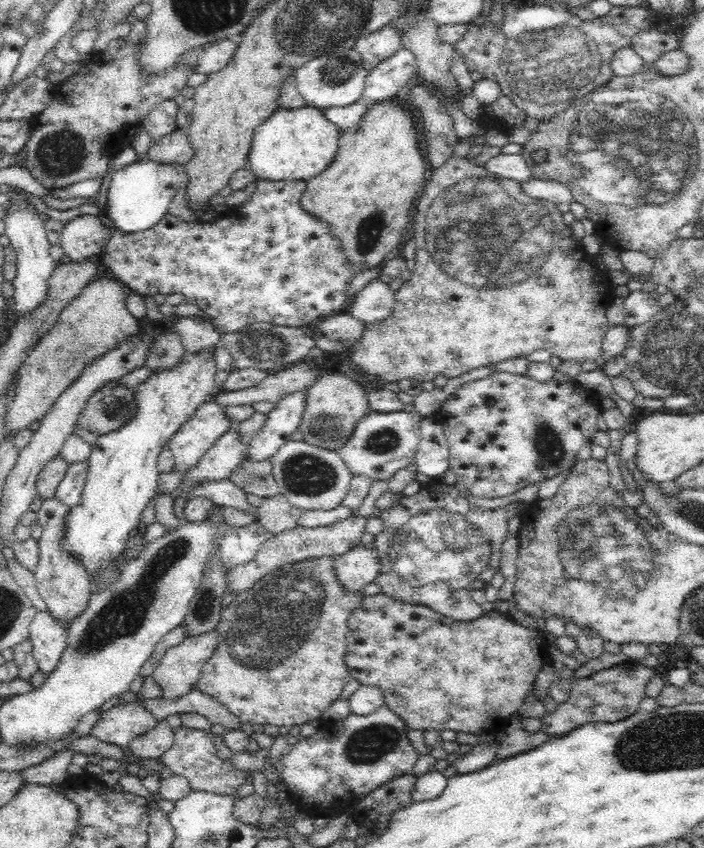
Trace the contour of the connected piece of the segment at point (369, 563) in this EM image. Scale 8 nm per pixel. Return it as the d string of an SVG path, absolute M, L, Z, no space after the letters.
M359 545L333 559L336 577L344 591L360 591L380 576L379 556L373 547Z

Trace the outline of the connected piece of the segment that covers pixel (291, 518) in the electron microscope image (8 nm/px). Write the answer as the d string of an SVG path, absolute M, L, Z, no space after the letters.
M280 492L264 499L263 504L256 509L259 523L274 535L298 527L298 519L303 511L292 506Z

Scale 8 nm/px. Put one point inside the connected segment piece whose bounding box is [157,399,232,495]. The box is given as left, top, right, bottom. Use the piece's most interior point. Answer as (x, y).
(193, 439)

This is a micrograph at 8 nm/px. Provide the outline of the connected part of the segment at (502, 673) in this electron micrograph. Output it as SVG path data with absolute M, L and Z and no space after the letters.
M382 593L376 596L364 596L364 598L360 599L360 608L356 608L348 618L348 633L345 637L346 656L344 661L348 666L351 678L358 680L361 685L377 686L383 692L385 705L392 713L404 721L408 730L435 730L438 733L451 730L455 733L473 735L482 732L496 733L504 731L509 719L516 719L519 712L518 708L524 704L526 696L532 692L538 672L544 668L546 663L550 663L550 643L546 642L545 633L541 630L536 631L524 628L520 624L516 624L515 620L509 615L493 610L484 612L483 616L480 616L477 620L459 622L442 616L432 608L422 605L403 604Z

